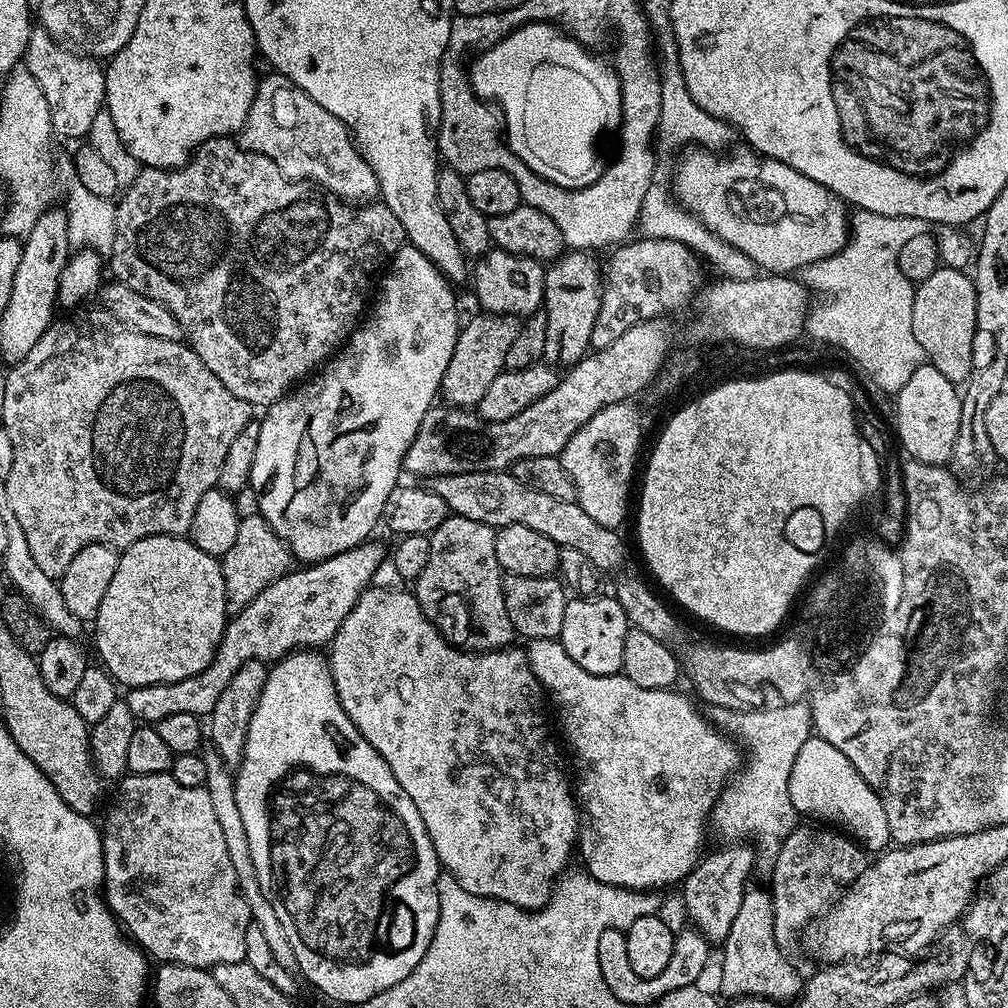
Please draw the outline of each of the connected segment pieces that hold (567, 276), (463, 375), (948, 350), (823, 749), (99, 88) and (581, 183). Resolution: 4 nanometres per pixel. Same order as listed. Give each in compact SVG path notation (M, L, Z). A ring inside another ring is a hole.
M568 250L556 257L544 270L544 303L542 310L546 314L546 350L544 360L552 366L571 366L577 364L592 348L594 322L598 322L600 309L600 290L602 287L602 268L591 251Z
M479 314L463 321L460 333L454 346L454 354L450 354L450 362L446 366L446 374L440 383L442 396L448 399L449 405L458 408L475 409L482 402L482 394L490 387L490 382L505 371L506 353L509 352L514 338L518 338L521 321L514 316L497 316L495 314Z
M939 267L930 278L915 285L914 338L922 346L927 363L934 365L938 374L946 374L952 384L963 385L972 372L974 334L976 333L976 282L967 271ZM968 275L968 276L967 276Z
M811 735L800 744L799 752L792 760L787 793L797 815L819 818L819 823L840 829L869 853L878 854L889 847L892 835L881 799L858 773L850 758L820 736Z
M39 26L33 27L22 64L34 74L38 86L42 86L42 94L46 94L53 133L68 140L83 141L94 118L104 108L104 68L96 65L99 63L93 57L65 46Z
M529 22L521 24L519 28L515 28L508 36L497 39L490 48L486 49L473 63L469 63L466 72L466 82L473 93L485 102L498 102L502 108L502 122L504 125L505 139L508 145L514 150L514 154L518 154L518 158L522 158L522 162L526 162L526 166L530 166L530 170L534 170L534 174L538 174L542 178L546 178L550 182L554 182L563 188L584 188L588 184L592 184L601 174L602 163L600 164L600 139L603 138L604 132L615 133L622 124L622 109L620 107L620 80L616 77L615 71L611 67L608 68L591 52L591 47L585 46L581 41L573 38L569 33L561 30L552 22Z

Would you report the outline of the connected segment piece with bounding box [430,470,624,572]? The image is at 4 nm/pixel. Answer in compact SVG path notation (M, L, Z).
M511 471L434 476L430 487L438 498L444 499L449 513L474 518L474 522L482 522L497 530L506 526L528 525L560 547L581 550L601 572L616 569L624 560L624 542L617 529L599 526L577 502L543 494Z

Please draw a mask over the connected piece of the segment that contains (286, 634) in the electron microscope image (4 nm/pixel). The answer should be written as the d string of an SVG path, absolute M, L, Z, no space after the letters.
M365 542L337 556L326 558L317 564L297 567L278 578L254 602L241 608L229 619L224 637L206 670L194 674L194 678L182 678L182 682L166 682L154 686L129 688L126 699L130 714L144 726L155 726L169 714L194 714L211 717L222 690L230 686L230 678L251 660L275 662L297 650L320 650L331 645L346 614L354 610L360 595L372 584L374 570L382 566L386 548L380 544Z

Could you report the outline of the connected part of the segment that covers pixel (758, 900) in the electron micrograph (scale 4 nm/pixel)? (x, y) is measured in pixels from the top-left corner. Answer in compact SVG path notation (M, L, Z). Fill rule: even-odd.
M767 887L745 891L742 907L730 926L722 945L724 957L720 960L720 988L728 998L738 996L761 996L767 1000L795 1001L802 991L802 976L784 957L781 944L774 934L774 902Z

